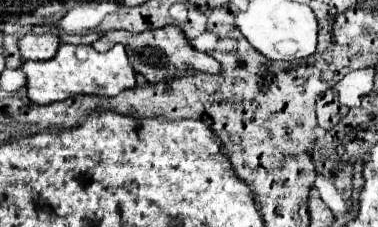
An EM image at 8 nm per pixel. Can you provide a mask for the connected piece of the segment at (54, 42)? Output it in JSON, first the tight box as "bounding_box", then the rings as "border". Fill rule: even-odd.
{"bounding_box":[18,33,60,61],"border":[[[46,33],[46,35],[24,35],[18,41],[20,47],[20,55],[26,61],[34,61],[34,59],[52,59],[58,51],[60,45],[60,37],[54,33]]]}

